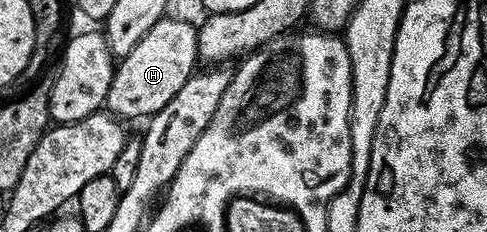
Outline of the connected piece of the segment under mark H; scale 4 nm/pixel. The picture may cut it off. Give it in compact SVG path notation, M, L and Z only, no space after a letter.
M160 18L158 24L154 24L154 28L150 28L150 32L146 32L146 36L142 36L134 48L130 48L125 58L119 59L108 93L107 113L120 120L147 120L166 108L166 104L174 100L182 84L186 84L197 69L196 32L195 25L191 26L180 18Z

